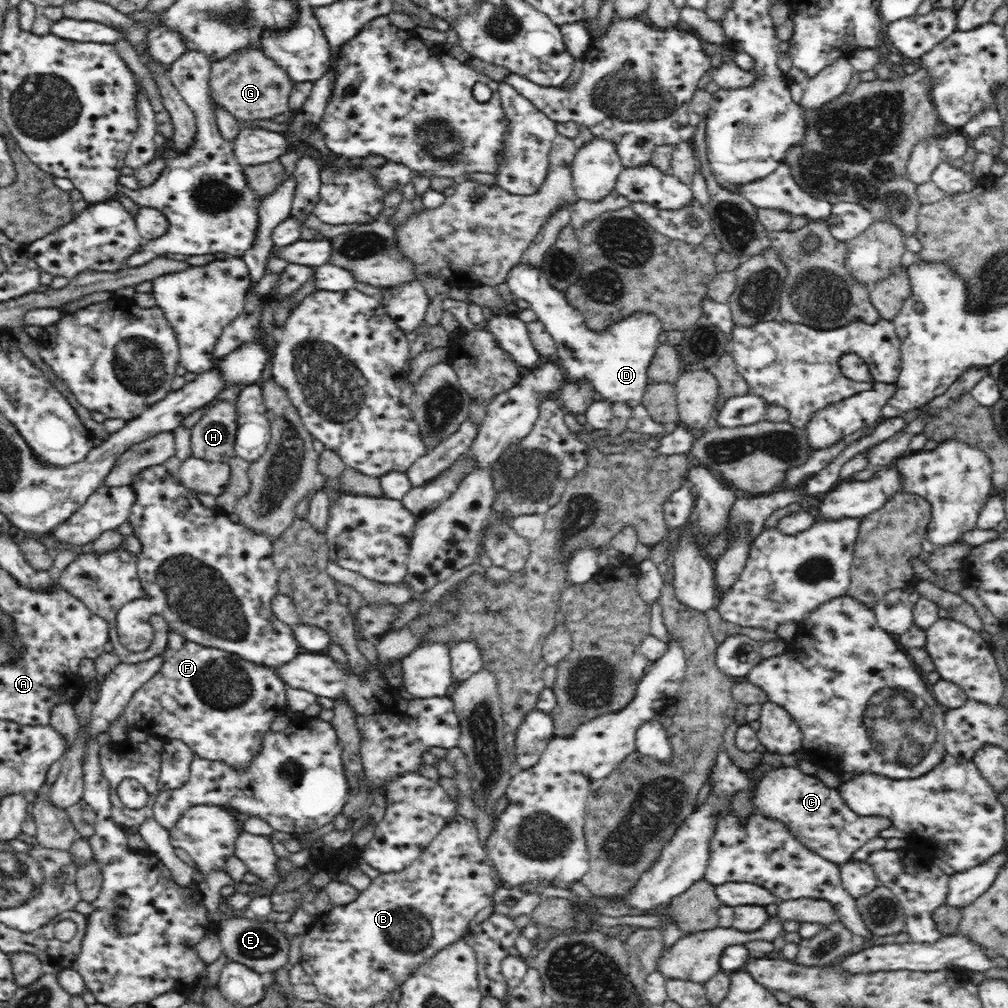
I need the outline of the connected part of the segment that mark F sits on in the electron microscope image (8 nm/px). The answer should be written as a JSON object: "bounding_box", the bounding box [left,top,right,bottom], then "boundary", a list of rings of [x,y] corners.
{"bounding_box":[108,630,289,774],"boundary":[[[172,630],[168,634],[167,648],[162,656],[164,663],[161,669],[134,692],[122,717],[108,731],[111,740],[116,743],[124,741],[130,732],[126,729],[133,727],[132,730],[142,730],[163,740],[181,740],[193,750],[196,757],[227,764],[242,774],[254,762],[255,755],[263,746],[264,735],[270,731],[275,718],[289,713],[287,684],[270,667],[249,663],[236,654],[218,648],[195,644]]]}

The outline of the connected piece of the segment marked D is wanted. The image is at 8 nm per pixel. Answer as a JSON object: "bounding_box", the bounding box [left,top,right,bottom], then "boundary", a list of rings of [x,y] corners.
{"bounding_box":[505,263,663,408],"boundary":[[[518,263],[510,269],[505,280],[515,299],[526,300],[536,313],[537,319],[544,323],[548,333],[556,343],[556,353],[560,367],[565,372],[566,379],[570,382],[590,382],[602,399],[612,403],[626,403],[634,408],[641,404],[646,387],[650,384],[648,374],[652,359],[655,358],[658,336],[662,334],[663,324],[655,313],[638,311],[625,317],[624,320],[611,324],[606,330],[596,331],[587,327],[586,320],[579,310],[572,307],[564,295],[564,291],[552,287],[548,277],[535,265]]]}

